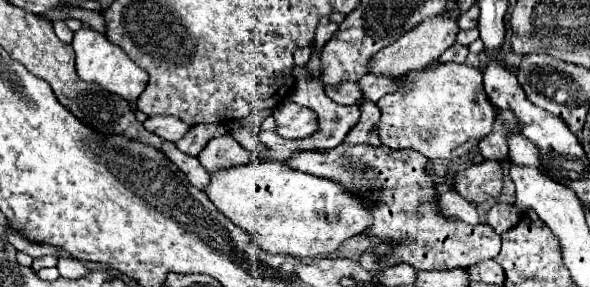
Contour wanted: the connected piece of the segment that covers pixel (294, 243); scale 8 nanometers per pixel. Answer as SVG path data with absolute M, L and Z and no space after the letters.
M252 160L250 164L240 168L228 168L224 172L216 172L216 176L210 178L206 194L214 202L214 206L236 226L244 228L260 248L264 248L270 254L288 254L298 260L334 254L344 240L372 226L374 222L372 214L376 208L376 202L358 196L356 192L344 188L334 180L306 174L290 166L284 166L280 162L256 164Z

